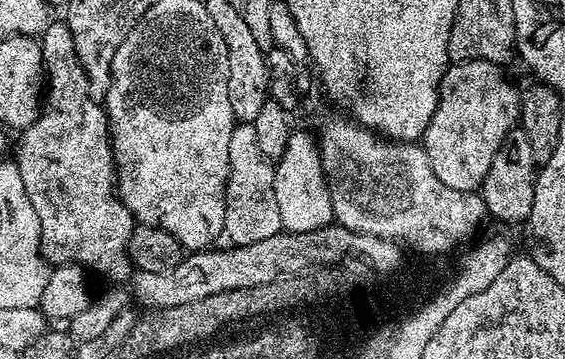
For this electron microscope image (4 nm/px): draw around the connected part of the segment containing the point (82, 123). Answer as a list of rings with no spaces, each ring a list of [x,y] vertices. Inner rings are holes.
[[[51,22],[46,27],[40,37],[42,45],[42,63],[45,75],[48,77],[48,93],[45,95],[42,111],[39,112],[36,122],[32,126],[21,129],[18,140],[18,157],[16,163],[20,170],[20,182],[24,182],[24,190],[28,194],[28,200],[32,202],[32,210],[36,210],[36,218],[40,218],[40,246],[42,255],[46,257],[51,265],[79,264],[81,268],[89,270],[91,273],[99,272],[106,280],[126,280],[132,276],[132,265],[130,262],[130,251],[128,242],[132,238],[132,230],[136,226],[134,215],[124,206],[122,197],[118,195],[118,178],[114,166],[114,151],[110,145],[110,121],[106,119],[106,109],[99,101],[92,98],[88,78],[80,66],[80,58],[76,56],[76,42],[72,40],[72,30],[65,22]]]

